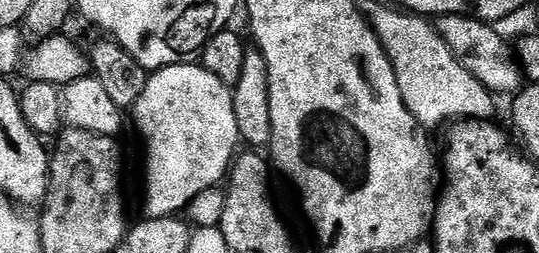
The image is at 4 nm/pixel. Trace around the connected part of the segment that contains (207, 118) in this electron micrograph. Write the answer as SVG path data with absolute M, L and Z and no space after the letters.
M181 61L173 67L162 67L148 76L146 89L138 97L134 108L136 127L144 138L148 150L148 168L144 171L144 207L147 218L166 219L180 213L187 203L192 203L203 191L215 183L223 184L238 154L242 140L238 133L238 121L234 121L234 101L229 87L214 73L202 65L196 67L189 61Z

